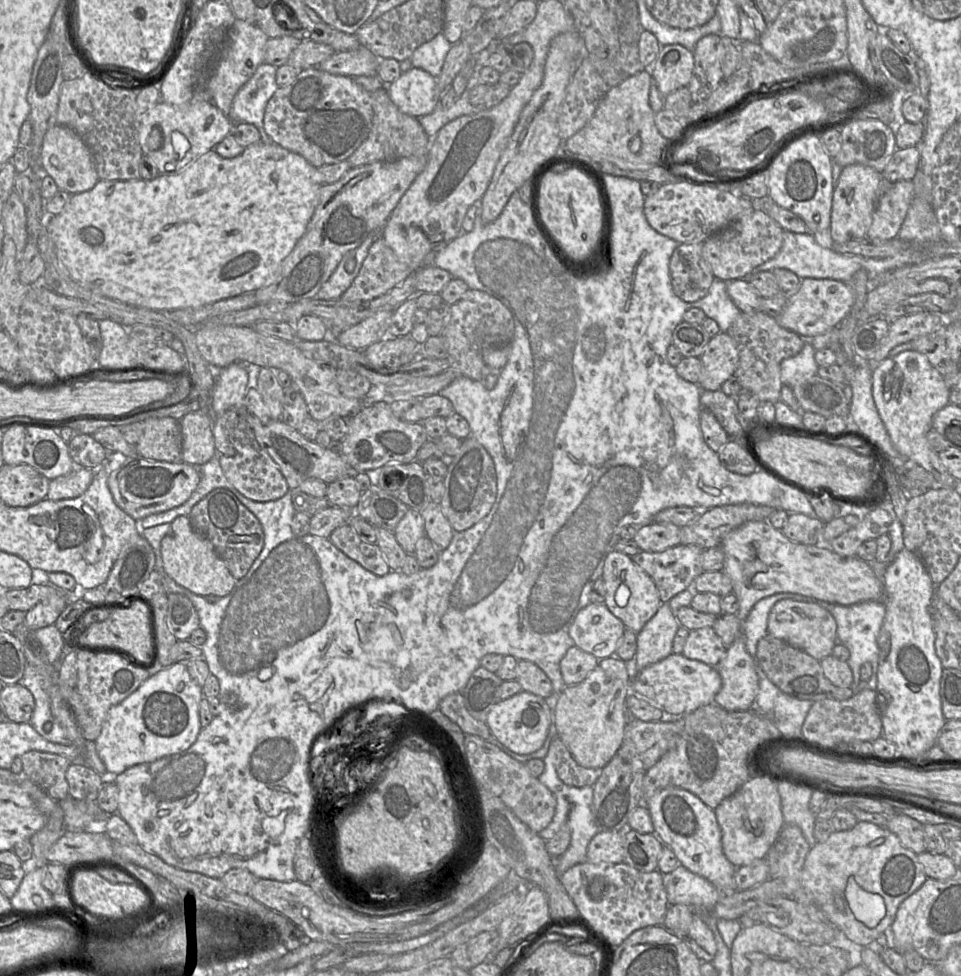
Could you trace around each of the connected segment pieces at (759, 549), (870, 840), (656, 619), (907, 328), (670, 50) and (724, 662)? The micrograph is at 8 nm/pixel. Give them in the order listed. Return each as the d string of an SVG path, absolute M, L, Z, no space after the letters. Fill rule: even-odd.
M767 520L748 521L735 528L720 547L724 552L722 571L731 579L739 603L736 615L741 622L759 600L776 593L802 594L846 606L884 598L883 582L869 563L856 556L840 556L826 544L793 542Z
M858 821L852 829L835 831L824 842L816 843L808 852L803 868L798 876L784 879L767 879L748 890L723 894L713 908L713 915L717 919L740 919L742 915L758 904L773 898L791 899L791 895L796 889L804 887L811 893L813 904L826 915L829 923L842 931L850 941L867 947L871 942L876 941L888 927L891 927L899 905L907 897L916 892L925 883L927 878L922 864L918 861L917 855L904 847L897 835L886 827L881 827L867 821ZM849 877L853 877L855 882L864 891L879 894L883 898L886 906L886 914L876 927L868 928L853 915L844 894Z
M689 588L674 596L669 603L662 603L657 613L637 633L636 656L632 662L628 663L630 679L634 678L645 667L659 662L672 654L673 639L680 628L676 612L682 607L690 606L695 593L700 592L695 592L692 588Z
M919 312L889 321L886 337L881 341L872 360L869 360L872 370L888 358L889 352L896 346L911 342L936 330L943 323L943 317L936 313Z
M679 44L662 46L649 69L652 80L663 96L687 87L693 70L693 52Z
M742 625L740 634L727 647L725 656L715 666L722 686L714 703L727 711L746 711L755 703L759 693L759 678L754 660L745 645Z

